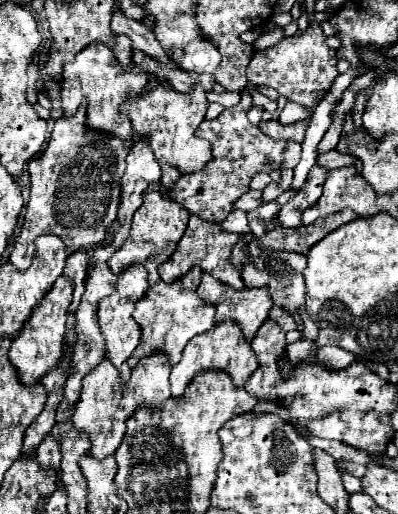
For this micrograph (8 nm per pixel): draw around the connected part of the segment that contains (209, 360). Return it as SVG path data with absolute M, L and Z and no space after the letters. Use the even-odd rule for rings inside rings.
M231 321L219 323L213 329L205 331L205 335L197 335L197 337L193 337L187 343L181 361L171 369L171 395L173 397L181 397L181 393L187 389L189 381L197 373L209 371L209 369L227 371L231 381L233 381L233 385L237 385L237 387L245 387L249 375L257 369L257 357L255 357L251 345L243 339L241 329L239 329L237 323L231 323Z

